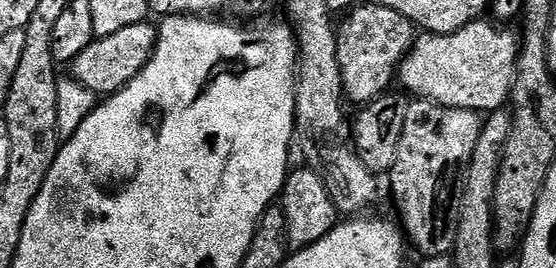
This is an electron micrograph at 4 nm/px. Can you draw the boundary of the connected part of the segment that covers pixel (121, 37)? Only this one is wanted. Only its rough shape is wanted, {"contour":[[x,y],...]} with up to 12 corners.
{"contour":[[149,20],[95,37],[72,62],[89,93],[119,93],[150,60]]}

